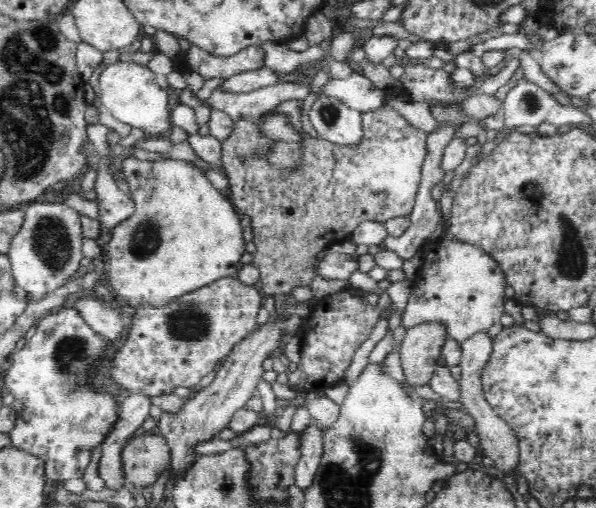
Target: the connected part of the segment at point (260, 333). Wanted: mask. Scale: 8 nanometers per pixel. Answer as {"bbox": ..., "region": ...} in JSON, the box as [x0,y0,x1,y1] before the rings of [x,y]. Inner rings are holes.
{"bbox":[155,308,286,477],"region":[[[275,308],[264,323],[256,322],[255,326],[250,328],[250,331],[246,332],[246,335],[243,335],[242,339],[222,358],[210,384],[200,392],[196,392],[192,399],[186,399],[184,413],[178,419],[165,413],[158,417],[155,426],[165,437],[171,451],[171,473],[174,473],[174,477],[194,461],[190,447],[196,441],[211,439],[214,433],[226,428],[232,414],[257,393],[256,385],[262,379],[264,372],[262,363],[281,352],[284,343],[284,325],[286,325],[284,311]]]}

